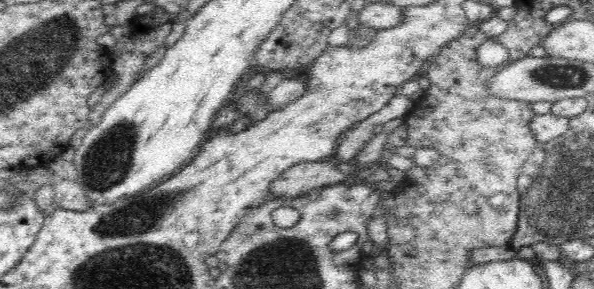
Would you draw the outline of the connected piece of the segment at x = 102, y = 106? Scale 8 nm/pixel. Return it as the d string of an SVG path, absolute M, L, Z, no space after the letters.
M124 52L122 55L114 58L114 71L117 73L117 80L112 88L108 88L102 95L100 101L91 107L89 113L89 122L86 127L79 129L72 136L70 146L73 148L80 147L83 137L87 134L87 131L92 126L100 123L101 117L104 115L105 109L112 105L113 101L116 101L117 97L124 95L131 85L139 78L140 71L144 67L144 61L147 56L140 52Z

